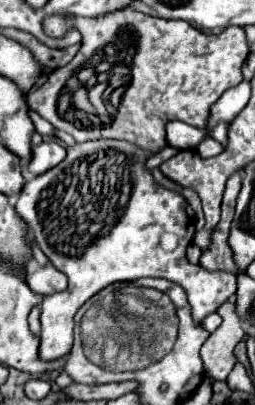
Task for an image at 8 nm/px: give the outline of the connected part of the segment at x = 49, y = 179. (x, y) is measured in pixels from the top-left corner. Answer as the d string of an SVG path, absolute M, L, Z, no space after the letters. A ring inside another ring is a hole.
M94 140L68 148L68 156L58 168L28 180L20 192L16 202L16 212L30 226L38 246L48 256L50 264L54 264L62 274L68 276L68 288L58 294L50 294L42 302L42 336L38 356L46 362L60 360L70 354L72 348L72 332L74 332L74 314L78 308L92 298L102 288L126 280L138 280L144 276L166 278L174 284L180 284L188 294L188 304L192 306L192 318L196 324L216 312L220 304L228 300L228 296L236 294L236 274L232 272L210 272L200 264L190 264L186 258L186 248L194 238L194 212L188 202L166 188L158 188L154 184L152 174L144 168L144 160L148 152L138 146L122 140ZM162 232L172 232L178 236L178 246L172 252L164 252L158 244Z

